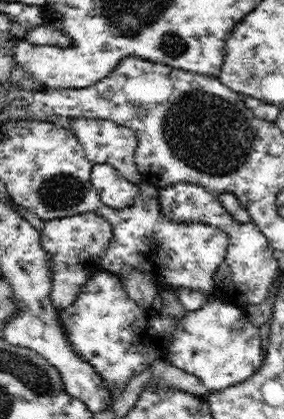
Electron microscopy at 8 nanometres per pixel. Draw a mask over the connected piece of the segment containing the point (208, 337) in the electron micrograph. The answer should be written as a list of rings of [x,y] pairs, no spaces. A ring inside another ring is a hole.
[[[211,294],[208,303],[194,312],[188,311],[175,322],[167,348],[168,360],[174,367],[195,375],[211,391],[222,390],[248,380],[260,369],[264,355],[258,329],[244,310]]]

